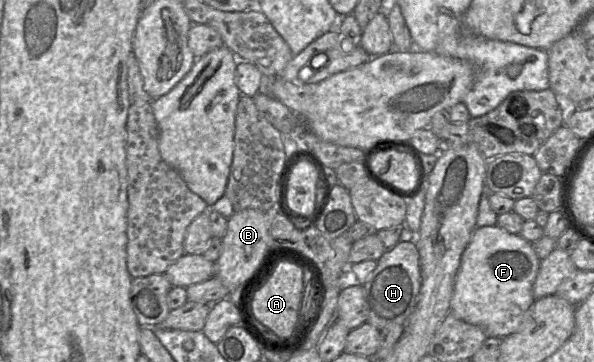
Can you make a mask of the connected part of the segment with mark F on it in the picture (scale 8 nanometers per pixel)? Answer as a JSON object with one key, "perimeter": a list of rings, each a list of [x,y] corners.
{"perimeter":[[[497,225],[476,227],[461,255],[450,300],[450,312],[464,322],[480,327],[487,337],[503,338],[517,332],[525,313],[535,301],[533,285],[540,262],[531,242],[521,235],[511,234]]]}

